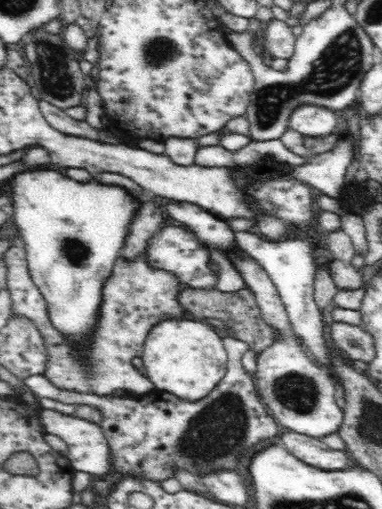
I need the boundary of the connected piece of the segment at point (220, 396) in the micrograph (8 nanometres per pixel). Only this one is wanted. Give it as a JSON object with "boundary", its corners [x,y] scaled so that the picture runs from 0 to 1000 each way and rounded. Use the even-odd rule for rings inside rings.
{"boundary":[[[586,658],[594,690],[594,727],[581,749],[539,778],[513,790],[471,786],[429,766],[408,764],[387,776],[277,782],[147,764],[115,735],[58,743],[58,754],[84,772],[178,794],[241,796],[267,811],[272,855],[288,870],[291,894],[314,927],[346,927],[374,943],[432,943],[450,935],[450,912],[490,925],[524,927],[602,923],[634,884],[712,861],[728,849],[720,821],[683,790],[662,737],[639,725],[634,705],[657,690],[644,672]]]}

